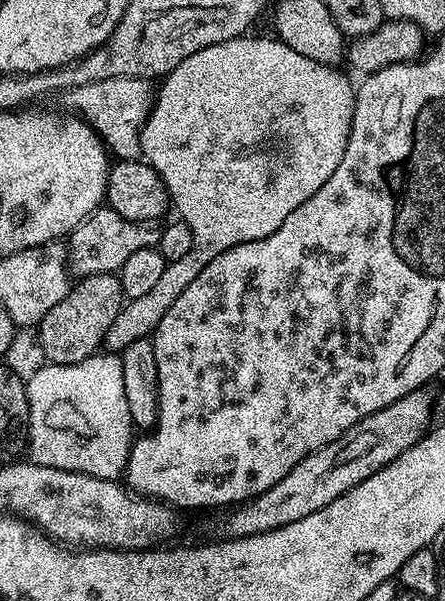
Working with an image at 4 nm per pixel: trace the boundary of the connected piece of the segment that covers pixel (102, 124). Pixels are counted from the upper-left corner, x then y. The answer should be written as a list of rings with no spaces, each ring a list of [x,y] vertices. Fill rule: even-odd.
[[[147,77],[130,79],[102,79],[98,83],[90,83],[86,87],[69,89],[63,94],[63,108],[77,117],[83,117],[87,125],[96,132],[104,142],[109,154],[116,155],[120,149],[120,141],[124,145],[137,144],[140,128],[152,109],[154,85]]]

